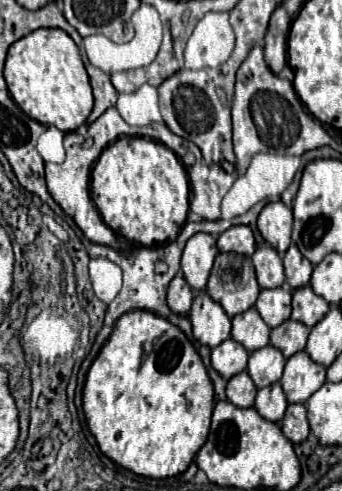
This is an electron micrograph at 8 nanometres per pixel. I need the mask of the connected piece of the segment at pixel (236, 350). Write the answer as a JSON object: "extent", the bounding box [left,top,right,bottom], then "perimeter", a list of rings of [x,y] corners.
{"extent":[211,338,249,380],"perimeter":[[[233,338],[223,340],[223,344],[215,346],[211,352],[211,364],[225,380],[243,372],[247,368],[247,360],[249,360],[249,352]]]}

